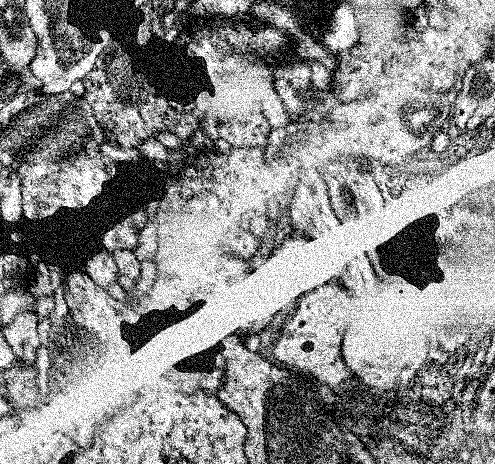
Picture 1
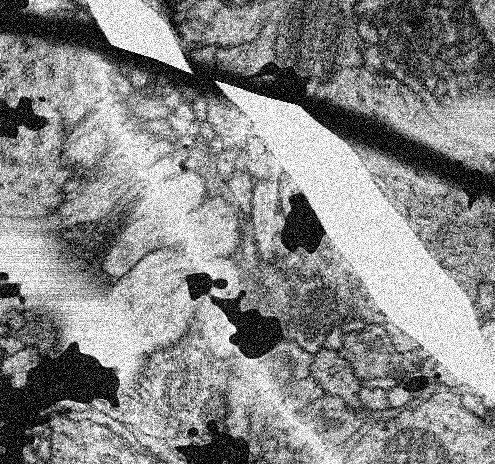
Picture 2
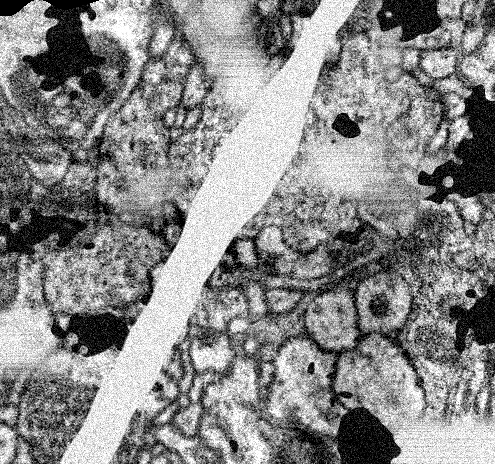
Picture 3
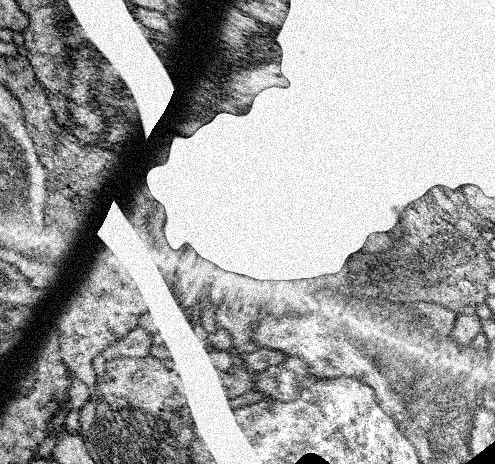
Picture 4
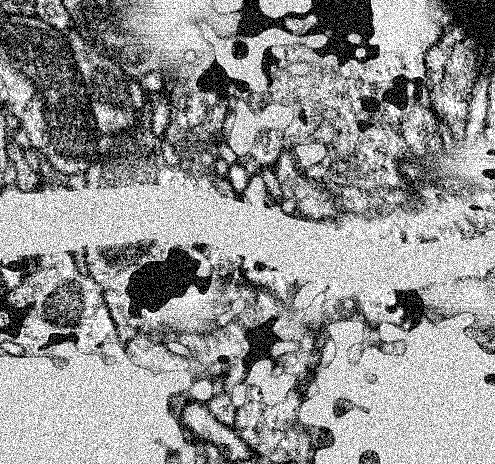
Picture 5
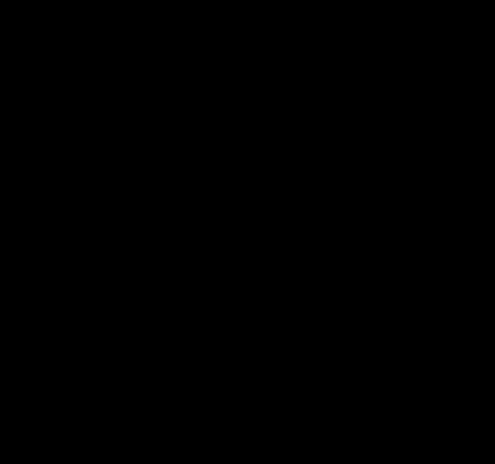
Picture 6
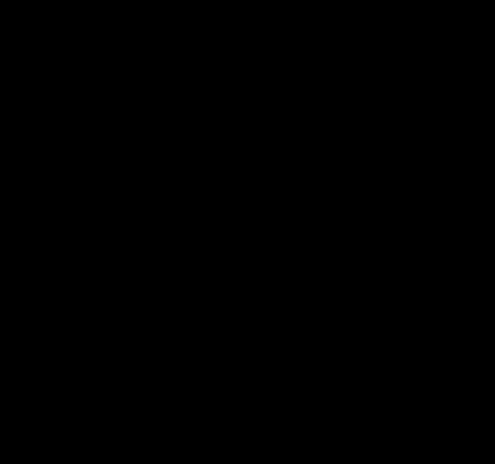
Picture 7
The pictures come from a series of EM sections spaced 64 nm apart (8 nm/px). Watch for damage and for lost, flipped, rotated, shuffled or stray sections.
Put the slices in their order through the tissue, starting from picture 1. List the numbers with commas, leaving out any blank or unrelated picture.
1, 4, 2, 3, 5

